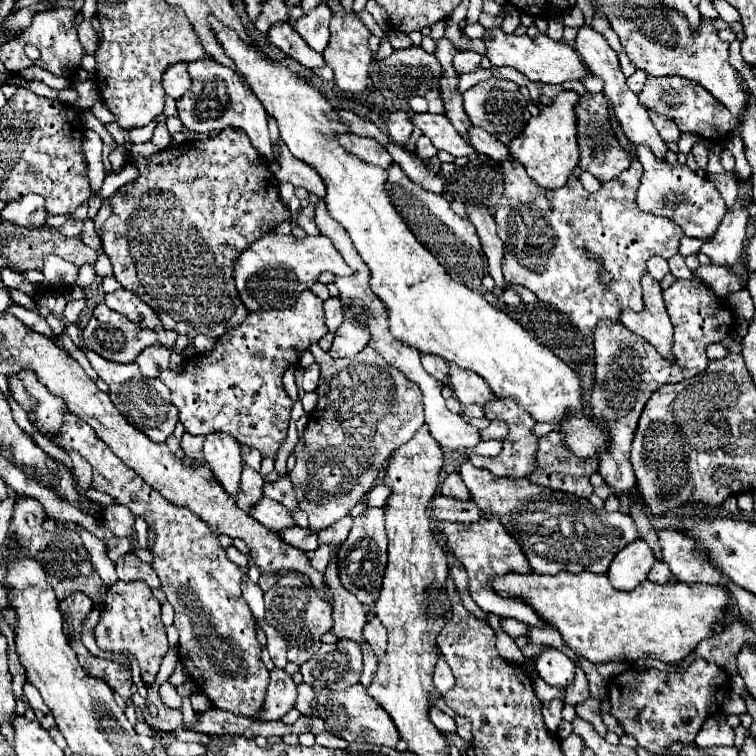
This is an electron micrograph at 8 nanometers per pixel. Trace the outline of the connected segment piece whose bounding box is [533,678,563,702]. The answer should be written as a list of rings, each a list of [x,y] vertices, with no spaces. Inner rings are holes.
[[[541,678],[535,680],[533,688],[535,688],[535,694],[537,694],[537,698],[541,702],[549,702],[549,700],[555,700],[555,698],[561,698],[563,696],[563,690],[561,688],[553,688],[553,686],[545,684]]]

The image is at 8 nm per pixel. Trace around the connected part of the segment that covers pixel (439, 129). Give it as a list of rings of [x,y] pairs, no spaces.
[[[415,114],[411,116],[411,122],[421,128],[421,132],[433,142],[437,150],[445,150],[451,156],[473,156],[475,148],[469,146],[463,136],[445,120],[445,114]]]

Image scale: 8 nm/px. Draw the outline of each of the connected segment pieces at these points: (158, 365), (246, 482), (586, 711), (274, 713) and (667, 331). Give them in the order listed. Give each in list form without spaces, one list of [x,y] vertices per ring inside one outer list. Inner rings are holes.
[[[145,348],[139,356],[137,356],[137,364],[143,372],[143,376],[147,378],[157,378],[163,370],[169,368],[169,356],[171,352],[167,348]]]
[[[243,466],[241,488],[239,488],[239,494],[237,494],[237,506],[243,512],[251,514],[251,510],[257,504],[257,500],[263,498],[263,486],[265,486],[265,480],[261,478],[261,474],[255,472],[255,470],[251,470],[249,466]]]
[[[589,698],[589,700],[585,700],[583,704],[577,706],[577,716],[583,718],[583,720],[587,720],[589,724],[593,724],[593,728],[597,730],[599,736],[605,736],[607,734],[607,728],[605,728],[605,724],[601,720],[599,704],[601,704],[601,698],[595,698],[595,700]]]
[[[275,668],[271,672],[271,684],[267,688],[265,706],[261,710],[263,720],[281,720],[281,716],[293,708],[297,700],[297,684],[295,680],[285,672]]]
[[[645,274],[641,278],[643,284],[643,302],[645,310],[643,312],[633,312],[627,310],[621,314],[621,322],[637,336],[647,340],[649,344],[655,346],[655,350],[665,356],[673,358],[673,324],[669,320],[663,296],[661,296],[661,286],[653,276]]]

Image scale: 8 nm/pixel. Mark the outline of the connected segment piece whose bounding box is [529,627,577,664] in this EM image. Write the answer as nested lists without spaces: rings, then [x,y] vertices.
[[[529,627],[529,638],[533,643],[549,645],[562,651],[569,658],[573,658],[573,662],[577,664],[575,652],[563,643],[561,635],[556,630],[539,630]]]

